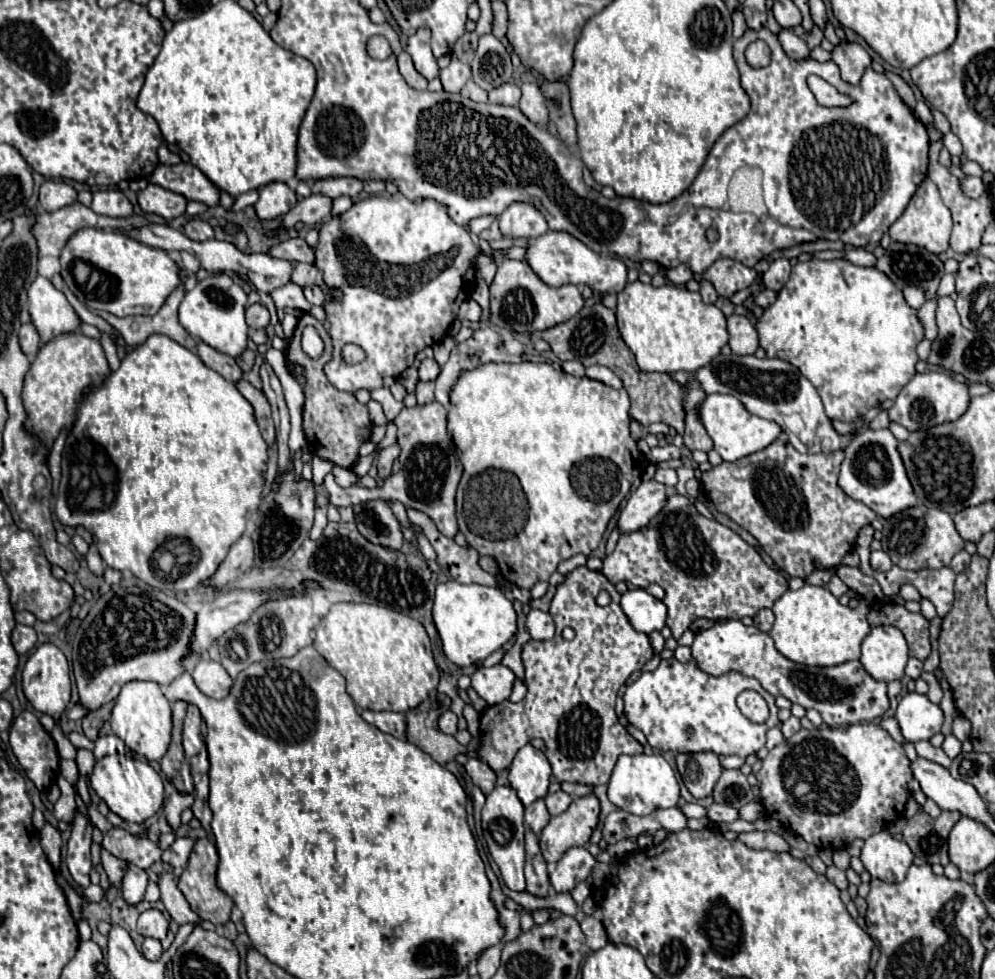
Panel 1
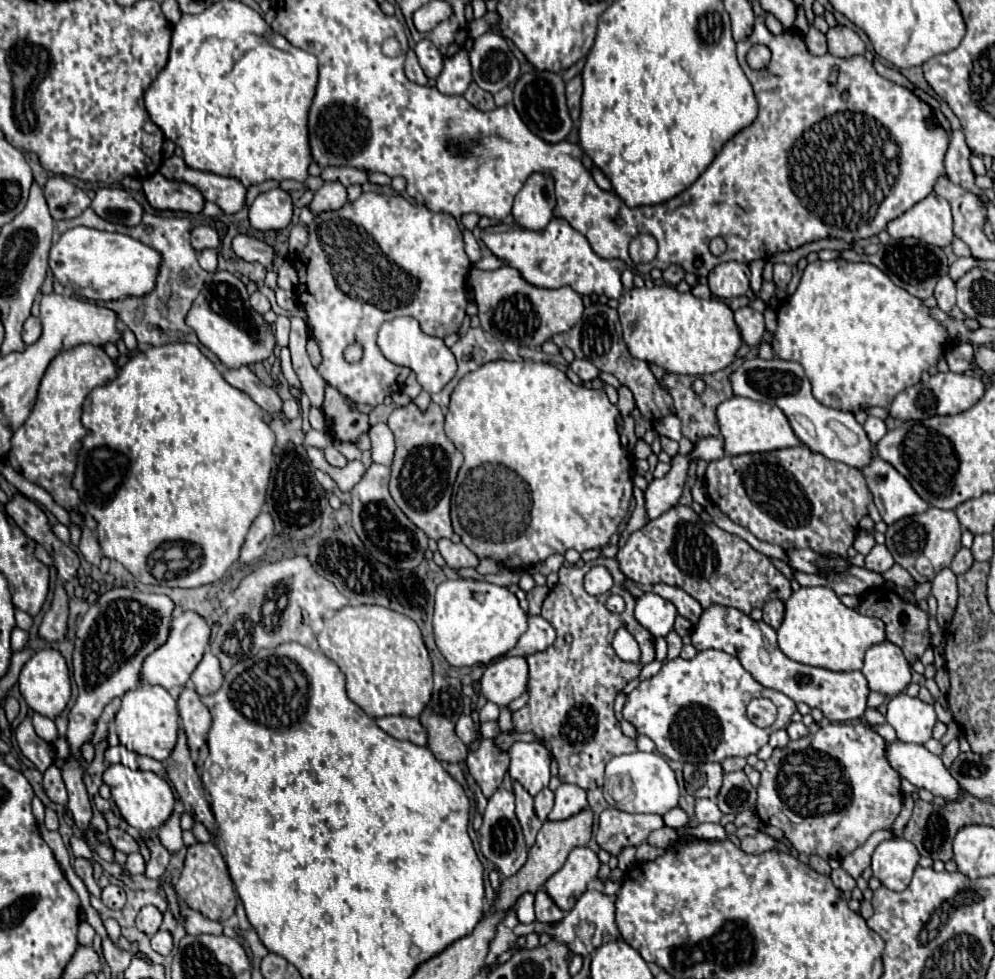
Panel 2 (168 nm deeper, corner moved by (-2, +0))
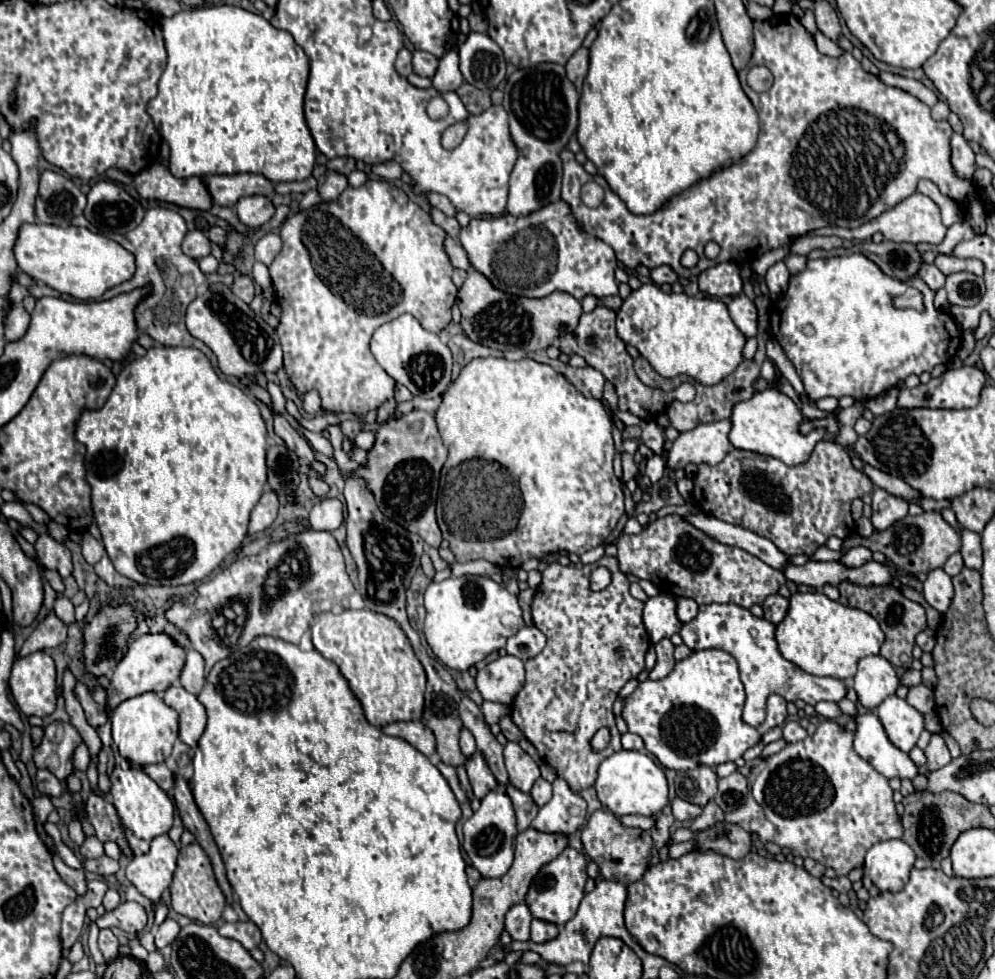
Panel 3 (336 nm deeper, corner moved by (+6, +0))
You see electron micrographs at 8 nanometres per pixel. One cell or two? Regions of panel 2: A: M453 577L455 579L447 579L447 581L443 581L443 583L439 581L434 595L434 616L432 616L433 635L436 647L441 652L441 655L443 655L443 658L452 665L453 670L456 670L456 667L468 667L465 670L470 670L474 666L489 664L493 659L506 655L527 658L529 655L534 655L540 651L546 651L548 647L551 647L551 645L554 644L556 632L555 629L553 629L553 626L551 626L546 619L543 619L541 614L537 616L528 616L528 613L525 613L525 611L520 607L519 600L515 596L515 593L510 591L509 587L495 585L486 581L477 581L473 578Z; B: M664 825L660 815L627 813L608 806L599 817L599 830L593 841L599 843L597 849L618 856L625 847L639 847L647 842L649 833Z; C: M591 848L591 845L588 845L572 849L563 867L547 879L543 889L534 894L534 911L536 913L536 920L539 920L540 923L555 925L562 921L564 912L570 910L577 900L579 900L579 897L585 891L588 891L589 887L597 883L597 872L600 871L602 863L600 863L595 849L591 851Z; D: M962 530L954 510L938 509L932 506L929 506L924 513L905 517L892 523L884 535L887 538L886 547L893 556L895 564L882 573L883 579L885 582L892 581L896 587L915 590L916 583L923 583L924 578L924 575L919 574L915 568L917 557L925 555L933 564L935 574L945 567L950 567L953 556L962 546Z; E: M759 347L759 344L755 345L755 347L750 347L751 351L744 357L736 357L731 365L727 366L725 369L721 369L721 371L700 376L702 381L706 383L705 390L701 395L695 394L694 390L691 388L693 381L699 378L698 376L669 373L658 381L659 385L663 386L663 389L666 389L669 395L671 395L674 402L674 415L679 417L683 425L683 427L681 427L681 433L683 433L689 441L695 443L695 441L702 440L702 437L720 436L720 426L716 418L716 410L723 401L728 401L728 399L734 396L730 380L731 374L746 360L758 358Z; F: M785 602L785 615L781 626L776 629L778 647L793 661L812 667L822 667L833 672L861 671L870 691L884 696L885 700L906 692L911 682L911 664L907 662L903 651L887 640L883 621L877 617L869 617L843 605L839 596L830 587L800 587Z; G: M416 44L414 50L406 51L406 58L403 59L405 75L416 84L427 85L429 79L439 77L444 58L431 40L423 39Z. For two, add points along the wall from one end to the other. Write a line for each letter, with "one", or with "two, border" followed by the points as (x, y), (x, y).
A: two, border (528, 616), (527, 627), (507, 654)
B: one
C: two, border (543, 888), (544, 892), (563, 912)
D: two, border (895, 563), (900, 564), (916, 582)
E: one
F: two, border (886, 640), (873, 644), (864, 653), (860, 670)
G: two, border (414, 50), (422, 71), (428, 79)

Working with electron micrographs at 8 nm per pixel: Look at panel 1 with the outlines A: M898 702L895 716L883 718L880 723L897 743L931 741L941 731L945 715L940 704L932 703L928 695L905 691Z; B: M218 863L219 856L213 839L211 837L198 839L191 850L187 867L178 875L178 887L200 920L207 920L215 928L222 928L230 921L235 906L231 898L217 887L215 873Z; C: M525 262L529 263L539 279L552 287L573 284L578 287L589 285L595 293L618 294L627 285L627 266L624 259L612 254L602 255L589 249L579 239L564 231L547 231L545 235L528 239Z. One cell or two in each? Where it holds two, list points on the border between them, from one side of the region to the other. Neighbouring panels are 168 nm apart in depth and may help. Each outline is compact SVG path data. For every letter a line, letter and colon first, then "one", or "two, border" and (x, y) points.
A: two, border (895, 716), (900, 732), (907, 742)
B: one
C: one

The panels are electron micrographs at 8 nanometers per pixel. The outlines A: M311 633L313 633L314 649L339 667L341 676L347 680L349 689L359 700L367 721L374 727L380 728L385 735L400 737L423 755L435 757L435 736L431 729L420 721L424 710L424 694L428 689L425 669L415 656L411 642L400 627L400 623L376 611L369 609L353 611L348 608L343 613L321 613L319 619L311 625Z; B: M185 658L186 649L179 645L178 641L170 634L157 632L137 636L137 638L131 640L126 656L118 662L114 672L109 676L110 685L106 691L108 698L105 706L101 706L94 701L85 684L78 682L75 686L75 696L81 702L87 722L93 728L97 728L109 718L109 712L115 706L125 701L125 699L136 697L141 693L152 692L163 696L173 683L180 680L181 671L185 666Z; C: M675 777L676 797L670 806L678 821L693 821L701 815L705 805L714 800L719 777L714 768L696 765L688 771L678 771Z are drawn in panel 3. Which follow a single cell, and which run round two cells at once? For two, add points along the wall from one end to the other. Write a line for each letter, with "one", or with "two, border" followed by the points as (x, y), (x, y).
A: two, border (419, 720), (388, 722), (380, 728)
B: one
C: two, border (677, 798), (683, 798), (703, 807)

